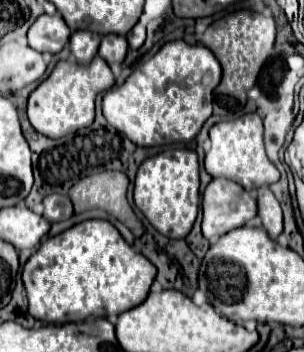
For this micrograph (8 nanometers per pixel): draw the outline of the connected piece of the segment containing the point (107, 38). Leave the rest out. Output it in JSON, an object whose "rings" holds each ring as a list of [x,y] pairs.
{"rings":[[[104,35],[102,37],[102,43],[100,43],[100,49],[98,49],[98,55],[106,61],[106,63],[122,63],[124,57],[128,53],[128,43],[126,43],[126,37],[122,35]]]}

